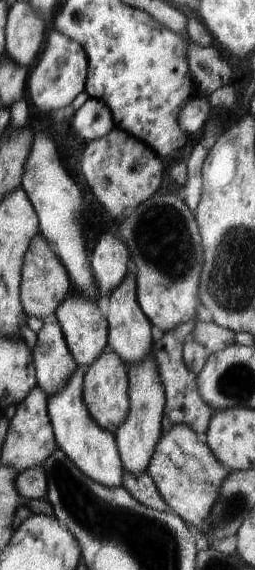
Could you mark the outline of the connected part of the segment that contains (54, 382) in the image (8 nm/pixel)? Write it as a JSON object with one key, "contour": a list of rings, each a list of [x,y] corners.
{"contour":[[[55,317],[45,320],[45,327],[37,334],[37,338],[37,344],[32,350],[35,381],[37,387],[49,397],[59,393],[59,389],[71,381],[77,365]]]}

